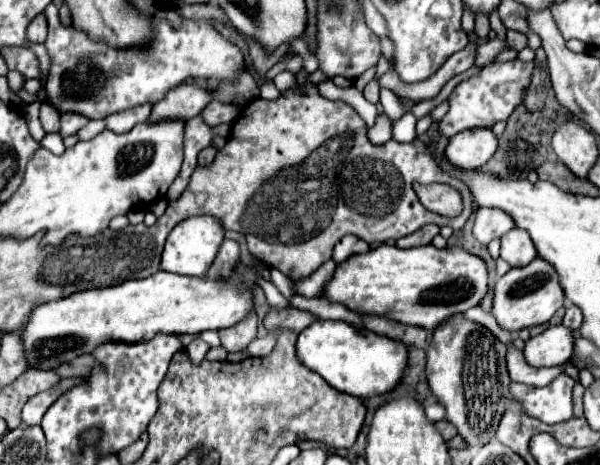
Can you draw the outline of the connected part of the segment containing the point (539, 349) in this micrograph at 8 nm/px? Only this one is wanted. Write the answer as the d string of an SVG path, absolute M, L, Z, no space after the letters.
M552 325L544 333L530 337L524 355L534 367L552 367L570 361L574 355L576 333L564 325Z

